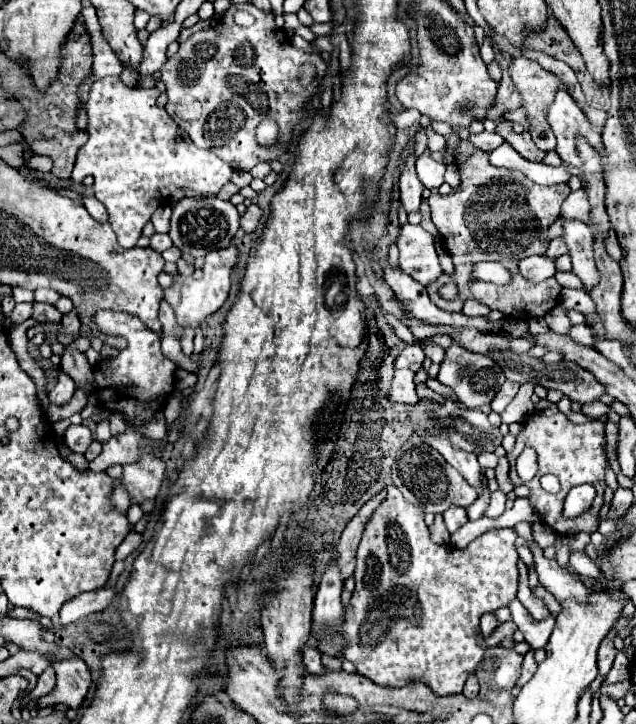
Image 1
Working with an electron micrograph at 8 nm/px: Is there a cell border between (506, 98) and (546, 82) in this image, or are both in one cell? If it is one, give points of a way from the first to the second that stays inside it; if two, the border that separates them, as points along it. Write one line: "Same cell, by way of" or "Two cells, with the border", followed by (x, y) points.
Two cells, with the border (512, 58), (509, 61), (509, 64), (507, 65), (507, 71), (509, 72), (513, 85), (517, 88), (517, 91), (520, 93), (522, 99), (521, 108)

